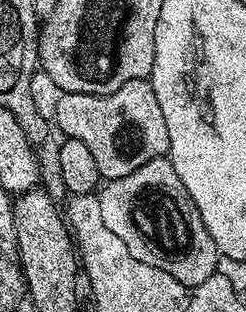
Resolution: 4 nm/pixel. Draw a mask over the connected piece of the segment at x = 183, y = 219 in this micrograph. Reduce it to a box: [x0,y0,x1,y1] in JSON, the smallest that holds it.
[97,158,220,285]

